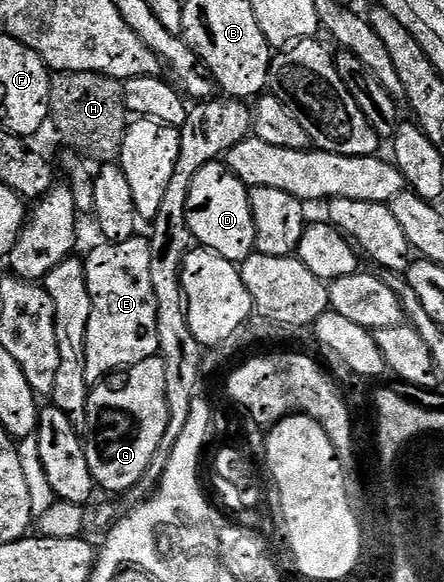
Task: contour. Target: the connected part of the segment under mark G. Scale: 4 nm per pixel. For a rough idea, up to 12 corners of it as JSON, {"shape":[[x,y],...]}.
{"shape":[[158,355],[91,388],[86,454],[99,490],[126,493],[168,437]]}

